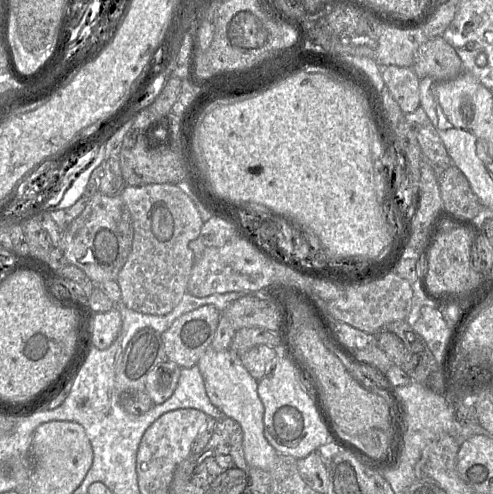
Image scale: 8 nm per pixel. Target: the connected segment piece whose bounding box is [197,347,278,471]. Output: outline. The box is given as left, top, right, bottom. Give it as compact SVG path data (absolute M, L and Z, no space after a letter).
M211 347L200 357L197 366L203 377L206 393L211 403L219 408L225 417L229 417L238 422L243 432L243 451L247 464L251 467L270 471L278 455L264 436L264 406L257 392L258 381L254 379L243 366L240 356L231 349L216 351Z

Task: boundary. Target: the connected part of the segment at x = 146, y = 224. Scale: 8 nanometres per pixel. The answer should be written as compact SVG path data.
M176 184L126 186L120 197L130 213L133 227L131 252L117 278L121 289L121 303L136 312L166 315L180 303L187 292L194 265L194 255L189 244L199 237L204 223L193 201Z

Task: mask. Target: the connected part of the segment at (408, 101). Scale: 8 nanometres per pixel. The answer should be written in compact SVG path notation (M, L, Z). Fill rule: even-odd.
M394 65L381 68L384 83L401 110L406 114L420 107L420 80L412 68Z

